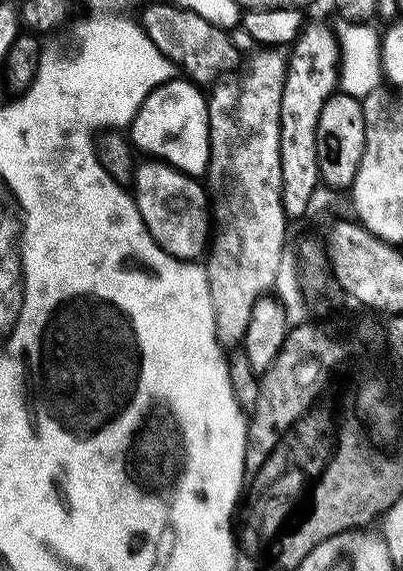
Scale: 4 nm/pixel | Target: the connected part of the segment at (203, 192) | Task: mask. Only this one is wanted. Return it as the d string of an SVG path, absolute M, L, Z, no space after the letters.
M145 158L133 169L131 192L153 241L168 256L197 262L206 255L211 244L211 200L206 185L193 179L197 178L160 158Z

